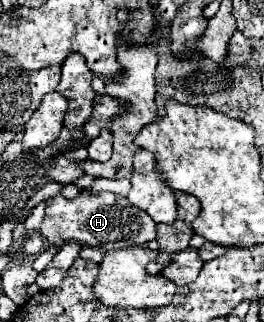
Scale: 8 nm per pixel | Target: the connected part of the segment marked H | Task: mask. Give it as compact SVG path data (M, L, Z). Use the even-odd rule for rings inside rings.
M81 190L77 198L69 200L65 196L55 196L47 200L45 218L41 224L41 236L47 246L61 246L63 242L81 242L85 246L101 248L103 252L129 248L129 246L143 246L157 238L155 222L151 216L133 204L125 196L115 192L99 192L91 194L89 190Z

